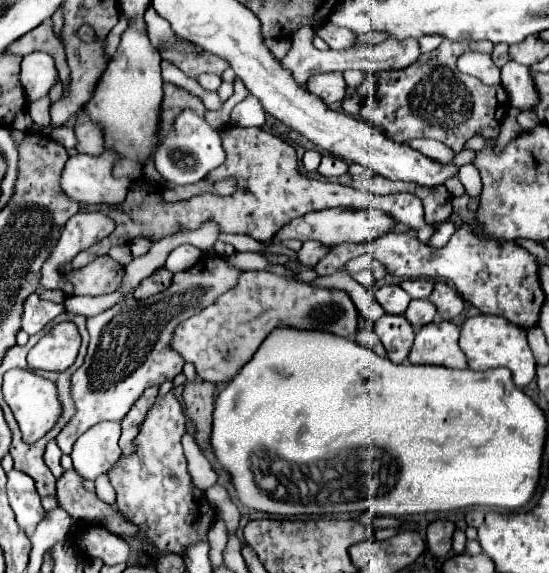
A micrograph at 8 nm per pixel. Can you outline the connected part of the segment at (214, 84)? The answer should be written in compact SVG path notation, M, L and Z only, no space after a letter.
M200 74L196 80L204 90L216 90L222 84L222 78L216 76L216 74Z

